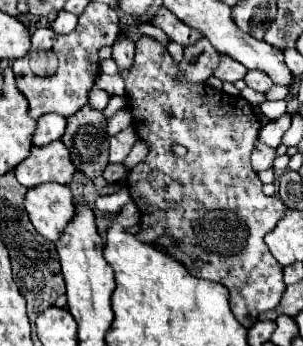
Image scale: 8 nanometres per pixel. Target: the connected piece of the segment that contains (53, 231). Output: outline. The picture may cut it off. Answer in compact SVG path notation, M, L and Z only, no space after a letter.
M42 183L26 191L24 207L34 229L48 241L56 241L74 217L74 201L68 185Z

